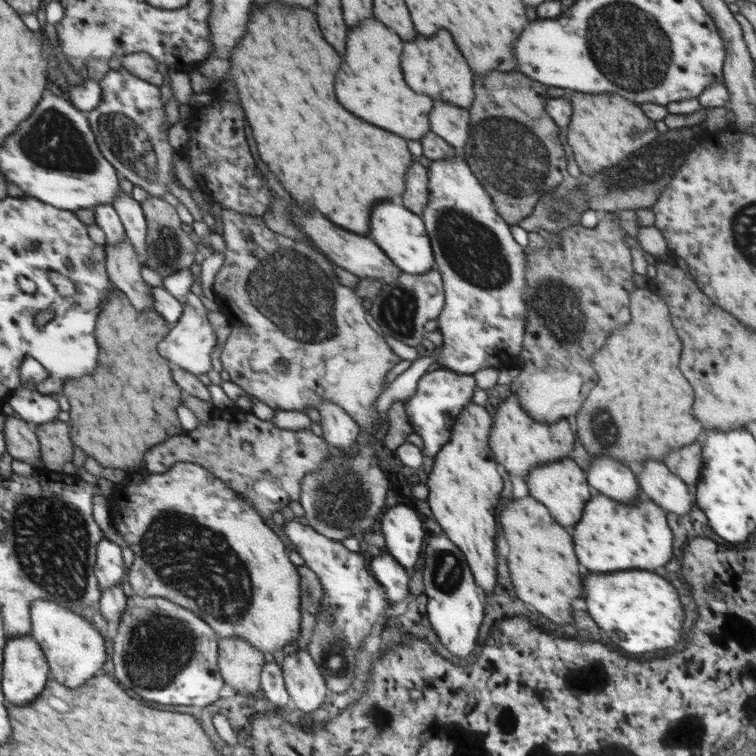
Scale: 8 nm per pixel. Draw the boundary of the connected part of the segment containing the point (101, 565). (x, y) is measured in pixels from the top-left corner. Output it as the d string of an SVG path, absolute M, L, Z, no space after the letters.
M103 538L98 546L96 575L100 587L104 591L125 582L125 562L123 548L107 538Z

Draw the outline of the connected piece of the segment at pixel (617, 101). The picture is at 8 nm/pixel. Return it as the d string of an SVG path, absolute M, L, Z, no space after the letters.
M569 91L563 96L569 99L572 107L571 120L566 125L566 143L571 147L572 158L577 164L580 174L591 176L597 172L605 171L623 161L625 157L637 154L643 144L654 141L658 136L661 125L656 123L639 110L635 104L617 94L583 94Z

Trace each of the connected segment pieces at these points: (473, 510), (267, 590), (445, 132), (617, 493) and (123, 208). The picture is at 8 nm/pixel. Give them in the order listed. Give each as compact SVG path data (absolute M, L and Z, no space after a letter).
M476 403L465 405L457 416L457 426L452 427L453 442L433 458L426 480L428 495L425 502L429 504L443 534L460 548L465 558L469 558L473 578L477 578L477 586L481 586L481 592L487 596L495 589L493 530L495 504L501 490L501 478L495 470L495 456L489 445L491 416Z
M176 462L165 474L153 474L149 478L145 478L143 482L129 485L128 493L124 493L119 500L110 502L110 511L113 524L118 534L123 538L124 542L132 550L134 554L133 565L130 567L129 582L135 594L144 597L161 597L169 598L177 604L185 608L195 610L197 614L201 614L201 618L216 633L216 638L239 637L248 642L253 648L272 654L275 648L283 647L284 644L291 642L300 631L299 621L299 575L295 572L295 565L291 560L287 560L285 556L285 548L281 546L281 540L277 534L273 534L271 528L267 528L263 524L263 520L259 516L255 516L255 512L251 510L251 506L247 501L243 502L241 498L235 496L232 488L227 488L227 484L218 479L212 472L207 472L207 468L201 468L201 465L193 462Z
M433 100L433 109L428 122L431 132L459 151L466 144L468 137L468 118L468 109L441 100Z
M605 456L605 458L590 460L586 473L589 486L605 494L607 498L629 504L642 494L636 476L629 470L627 466Z
M121 189L119 197L116 198L113 205L115 210L120 213L126 228L126 236L133 241L141 256L143 266L148 266L148 262L146 262L146 240L148 239L149 227L142 203L137 202Z

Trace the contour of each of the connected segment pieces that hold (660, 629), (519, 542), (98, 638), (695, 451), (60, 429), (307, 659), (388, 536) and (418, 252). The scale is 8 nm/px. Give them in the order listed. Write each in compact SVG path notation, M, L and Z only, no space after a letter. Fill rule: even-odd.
M653 572L585 574L585 606L593 622L609 634L609 640L631 654L667 650L681 638L683 608L669 582Z
M527 495L519 500L511 500L501 510L500 524L509 544L507 568L517 598L533 606L533 614L545 616L555 624L567 626L572 623L569 602L573 598L579 598L583 588L579 578L579 564L573 556L571 536L559 524L555 524L551 516L544 504Z
M37 600L32 606L32 635L40 642L48 658L51 677L65 682L69 688L79 688L91 678L97 678L109 662L109 642L90 619L82 617L58 602Z
M695 442L693 446L683 446L681 450L673 450L669 458L663 460L671 474L680 478L686 485L696 484L701 468L701 446Z
M61 420L34 425L40 437L40 447L45 467L61 472L65 462L71 462L75 456L75 442L71 437L72 426Z
M305 649L285 655L280 667L289 698L313 720L313 712L323 704L327 692L319 668Z
M407 506L387 507L380 518L384 548L405 570L411 568L419 556L423 528L419 516Z
M381 202L377 210L373 210L373 234L369 238L379 245L392 262L404 273L423 274L435 268L431 245L424 229L424 221L420 215L413 214L408 208L401 208L391 202Z

